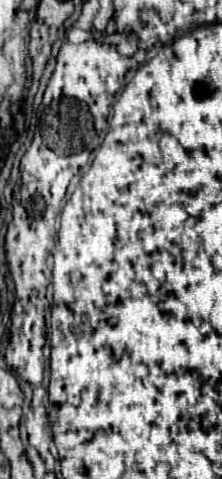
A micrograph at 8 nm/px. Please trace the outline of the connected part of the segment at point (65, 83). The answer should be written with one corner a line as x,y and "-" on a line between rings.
91,38
81,44
65,42
59,50
57,66
55,66
55,72
53,72
49,84
47,84
42,102
50,104
54,99
69,96
85,102
89,106
93,118
107,118
111,100
113,100
115,92
123,86
125,76
131,66
135,66
135,58
121,56
115,46
105,42
105,38
101,38
101,40

